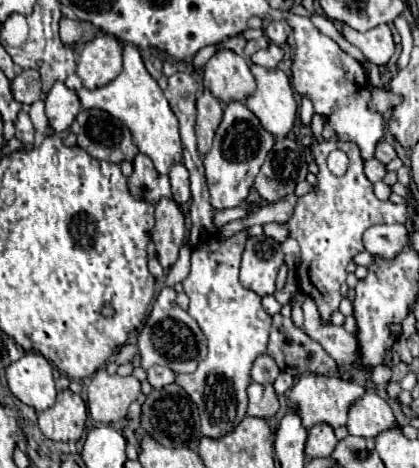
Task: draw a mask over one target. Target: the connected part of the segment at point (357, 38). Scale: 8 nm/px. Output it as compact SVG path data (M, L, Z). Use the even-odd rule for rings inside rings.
M342 24L342 36L352 46L356 46L364 54L364 58L372 64L386 64L390 60L390 56L394 54L392 32L386 24L380 24L366 32L358 32L358 30L350 28L348 24Z

